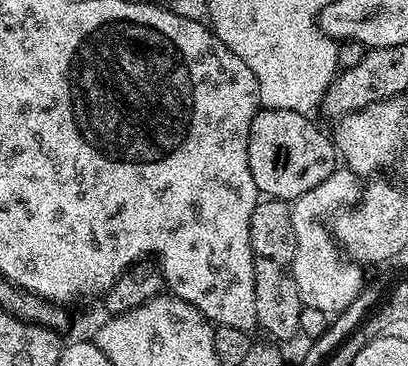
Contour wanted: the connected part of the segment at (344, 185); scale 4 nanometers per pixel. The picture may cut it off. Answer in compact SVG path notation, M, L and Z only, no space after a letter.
M340 166L330 174L330 178L326 178L326 182L314 186L314 190L306 190L306 194L302 194L299 200L292 204L292 221L296 239L291 266L292 280L296 283L303 307L322 310L329 314L349 311L354 300L365 288L365 269L342 255L329 225L327 228L319 220L320 211L330 207L331 204L359 205L361 191L361 177L351 172L347 166Z

